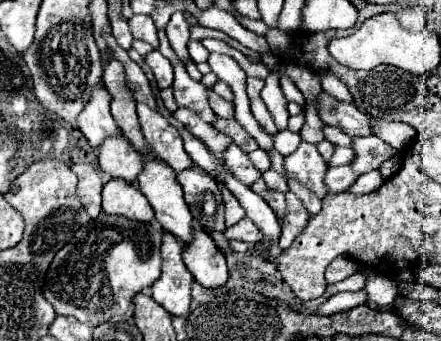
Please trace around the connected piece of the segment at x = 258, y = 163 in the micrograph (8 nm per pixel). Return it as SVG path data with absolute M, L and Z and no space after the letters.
M256 148L256 150L254 150L254 152L250 152L248 156L250 156L252 164L254 164L254 166L256 166L260 172L266 172L266 170L270 170L270 158L268 158L268 154L266 154L264 150Z

